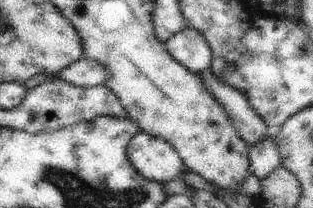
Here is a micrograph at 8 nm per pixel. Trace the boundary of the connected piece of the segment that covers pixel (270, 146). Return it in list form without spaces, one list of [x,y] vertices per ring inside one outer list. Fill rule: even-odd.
[[[271,130],[269,138],[250,148],[250,174],[259,180],[265,180],[271,172],[281,168],[281,155],[275,142],[275,131]]]

